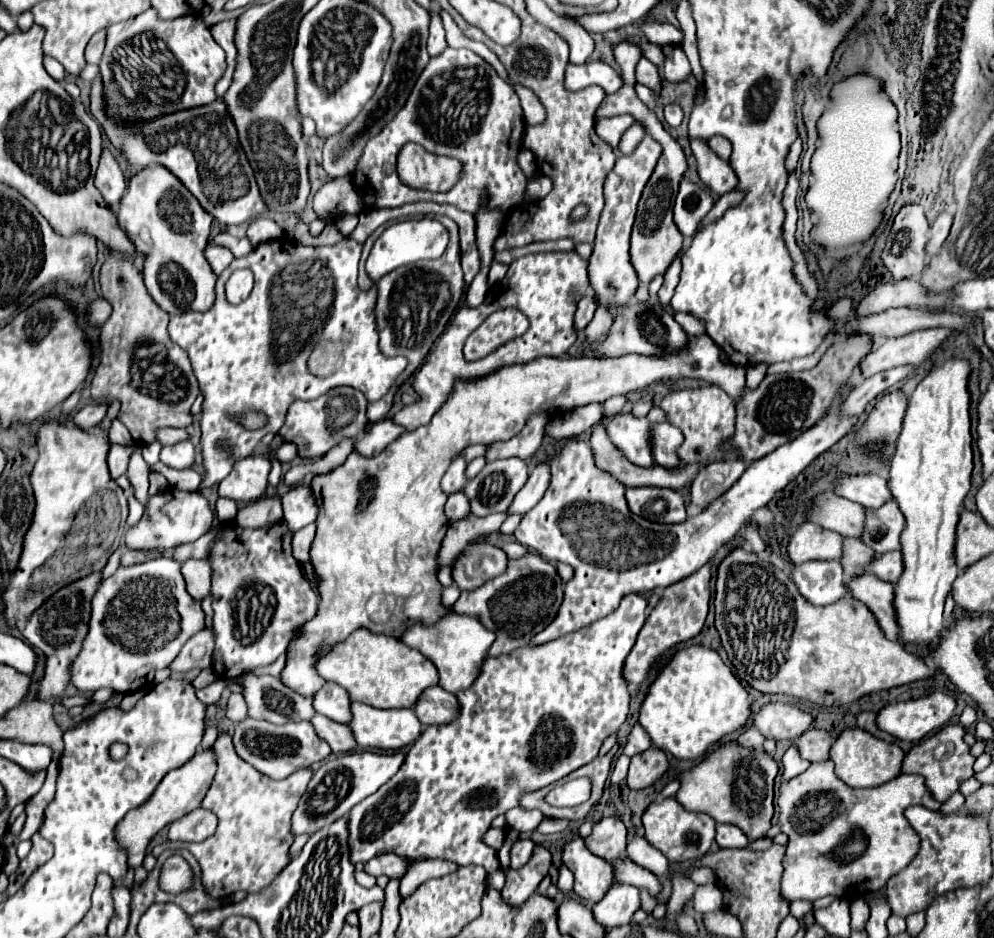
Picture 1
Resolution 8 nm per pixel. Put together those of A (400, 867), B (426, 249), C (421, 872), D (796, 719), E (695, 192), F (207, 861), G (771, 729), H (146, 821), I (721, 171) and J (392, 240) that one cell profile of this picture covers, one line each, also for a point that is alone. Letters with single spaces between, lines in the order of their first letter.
A
B J
C
D G
E
F
H
I

